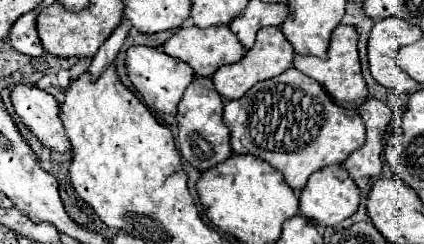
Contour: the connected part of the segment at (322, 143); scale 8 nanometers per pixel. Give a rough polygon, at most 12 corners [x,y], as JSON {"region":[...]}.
{"region":[[296,68],[224,106],[230,144],[296,192],[366,140]]}

